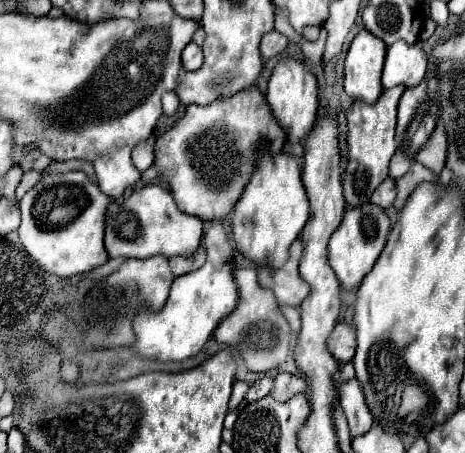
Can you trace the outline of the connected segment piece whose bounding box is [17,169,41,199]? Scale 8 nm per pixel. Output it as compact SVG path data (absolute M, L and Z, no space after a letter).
M27 169L27 171L23 173L23 177L21 177L19 187L17 187L17 199L21 199L31 187L35 187L35 185L39 183L39 179L41 179L41 173L39 173L39 171L35 171L35 169Z

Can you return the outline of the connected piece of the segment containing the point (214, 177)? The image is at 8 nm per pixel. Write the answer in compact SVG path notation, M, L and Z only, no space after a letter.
M251 85L247 89L241 89L239 93L235 93L233 97L223 97L213 101L211 105L199 107L187 107L183 119L179 119L167 133L163 133L157 139L155 145L155 165L161 169L161 177L163 181L169 183L171 193L179 205L179 209L187 215L195 215L201 219L223 219L235 205L235 199L239 199L239 193L243 191L243 185L247 183L247 177L251 177L251 169L253 169L253 151L251 147L255 147L259 141L275 141L271 147L271 151L281 151L287 135L285 131L279 127L279 123L275 121L263 93L259 91L259 87Z

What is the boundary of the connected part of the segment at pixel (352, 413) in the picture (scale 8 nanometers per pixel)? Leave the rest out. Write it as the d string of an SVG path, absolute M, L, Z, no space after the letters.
M357 379L345 381L339 389L341 389L339 401L341 401L341 407L345 411L351 437L367 433L367 429L371 429L371 425L373 425L373 415L371 415L367 403L365 403L359 381Z

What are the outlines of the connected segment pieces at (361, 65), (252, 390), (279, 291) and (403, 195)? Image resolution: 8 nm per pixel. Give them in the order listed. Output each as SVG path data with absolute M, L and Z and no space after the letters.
M365 29L357 33L345 59L345 91L353 101L373 105L379 99L385 53L383 41L371 37Z
M263 377L249 387L245 401L259 401L259 399L267 397L271 393L271 389L273 389L273 377Z
M297 239L289 249L289 259L281 269L273 269L269 265L257 267L257 281L263 289L271 289L279 305L299 307L307 297L307 285L299 277L297 265L301 257L301 241Z
M413 165L401 179L395 181L397 185L397 199L395 199L395 209L399 211L405 203L405 199L411 195L411 191L419 185L419 183L427 183L427 181L437 181L437 177L425 169L423 165Z

